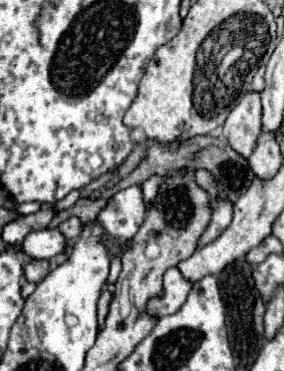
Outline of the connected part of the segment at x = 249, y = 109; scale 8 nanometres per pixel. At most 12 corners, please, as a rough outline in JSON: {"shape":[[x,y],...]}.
{"shape":[[248,91],[224,123],[244,157],[260,133],[260,93]]}

